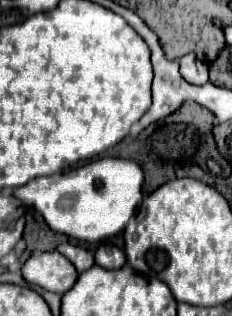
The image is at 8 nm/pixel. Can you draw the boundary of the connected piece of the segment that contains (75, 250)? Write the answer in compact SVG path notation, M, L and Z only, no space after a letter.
M63 244L63 250L65 250L65 256L75 264L75 268L79 272L85 272L95 264L91 250L85 250L85 248L75 246L75 244Z

